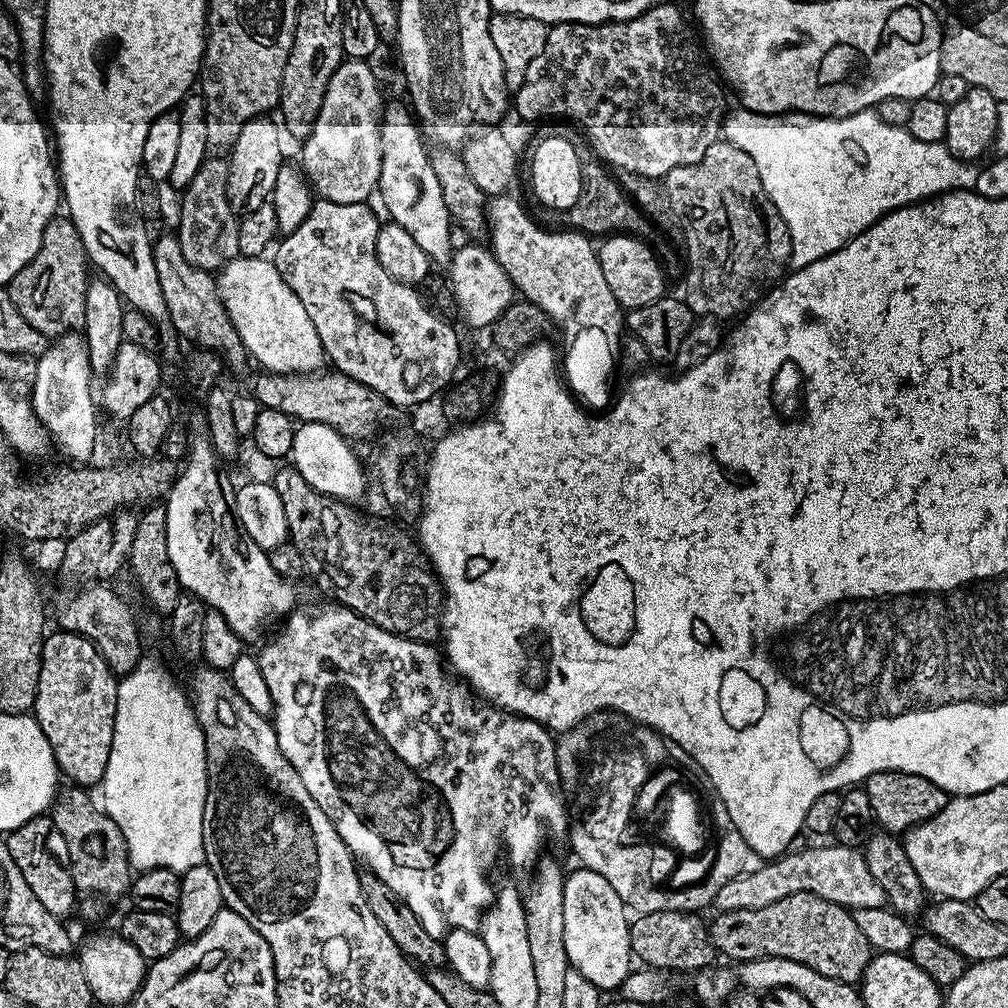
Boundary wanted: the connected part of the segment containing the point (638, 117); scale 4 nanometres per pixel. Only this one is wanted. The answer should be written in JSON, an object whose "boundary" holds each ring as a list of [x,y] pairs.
{"boundary":[[[657,2],[652,8],[648,8],[642,14],[629,20],[613,20],[607,24],[551,25],[546,38],[546,46],[542,46],[542,54],[538,54],[538,58],[534,58],[534,62],[530,62],[530,70],[526,70],[526,78],[520,89],[514,94],[514,112],[516,108],[517,114],[524,120],[540,120],[543,116],[565,116],[568,120],[577,120],[584,127],[585,134],[589,136],[585,137],[590,141],[596,155],[605,165],[620,172],[633,172],[643,176],[663,178],[667,172],[678,166],[690,166],[694,162],[698,162],[702,158],[702,154],[706,154],[706,150],[710,150],[710,146],[714,146],[714,142],[721,139],[726,109],[724,110],[724,92],[720,89],[721,81],[717,79],[713,69],[706,63],[706,56],[701,45],[698,40],[698,45],[696,45],[696,40],[692,37],[693,25],[690,20],[689,24],[687,18],[674,5]]]}

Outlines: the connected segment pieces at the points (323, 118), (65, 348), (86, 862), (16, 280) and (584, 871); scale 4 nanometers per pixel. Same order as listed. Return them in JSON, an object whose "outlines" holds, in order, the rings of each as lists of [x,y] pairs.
{"outlines":[[[[345,59],[343,64],[334,70],[330,78],[330,86],[326,86],[326,98],[322,98],[322,110],[318,110],[318,118],[310,130],[310,134],[302,141],[304,148],[300,152],[299,167],[307,182],[314,189],[315,195],[322,200],[339,204],[362,204],[368,195],[377,191],[382,170],[382,134],[380,126],[386,111],[384,96],[380,93],[380,84],[372,73],[368,60]]],[[[76,334],[65,335],[59,342],[53,343],[51,347],[49,347],[48,351],[35,361],[35,366],[36,377],[34,378],[34,382],[30,385],[30,392],[32,392],[30,393],[30,399],[32,401],[32,415],[38,417],[38,419],[42,422],[45,432],[47,432],[49,437],[51,437],[51,439],[54,441],[55,447],[57,444],[57,446],[69,456],[69,458],[67,457],[69,461],[91,461],[93,459],[93,452],[96,449],[96,442],[98,439],[98,432],[96,432],[96,408],[98,412],[98,404],[97,401],[96,404],[94,401],[92,401],[92,379],[94,379],[94,373],[91,366],[88,365],[88,351],[86,350],[83,339],[81,339],[81,337]]],[[[80,786],[61,787],[52,801],[50,819],[55,835],[64,839],[68,851],[72,881],[77,890],[84,894],[95,894],[101,898],[120,896],[129,891],[134,879],[134,869],[128,862],[128,847],[122,838],[122,830],[104,811],[87,796]]],[[[57,214],[46,230],[42,230],[42,246],[38,246],[38,254],[34,254],[18,274],[14,274],[6,287],[10,302],[18,306],[18,314],[22,314],[34,330],[49,338],[60,338],[84,323],[89,279],[90,265],[82,238],[67,215]]],[[[581,866],[574,867],[564,878],[564,897],[562,898],[562,922],[566,938],[566,954],[568,963],[582,978],[594,982],[601,990],[619,989],[622,981],[634,970],[632,943],[630,942],[630,912],[623,899],[618,896],[610,882],[592,869]]]]}

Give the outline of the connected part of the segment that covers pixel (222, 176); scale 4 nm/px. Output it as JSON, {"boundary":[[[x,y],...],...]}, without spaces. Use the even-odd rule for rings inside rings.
{"boundary":[[[205,159],[204,165],[194,174],[187,188],[183,189],[184,201],[180,204],[180,229],[174,232],[182,246],[182,258],[190,266],[203,272],[215,273],[240,255],[238,248],[238,216],[226,198],[226,174],[228,161]]]}

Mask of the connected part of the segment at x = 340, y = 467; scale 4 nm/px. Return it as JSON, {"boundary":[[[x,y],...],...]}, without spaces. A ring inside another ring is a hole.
{"boundary":[[[301,423],[294,434],[290,460],[314,490],[336,500],[357,502],[364,496],[364,476],[360,473],[360,460],[352,453],[351,446],[328,425]]]}

